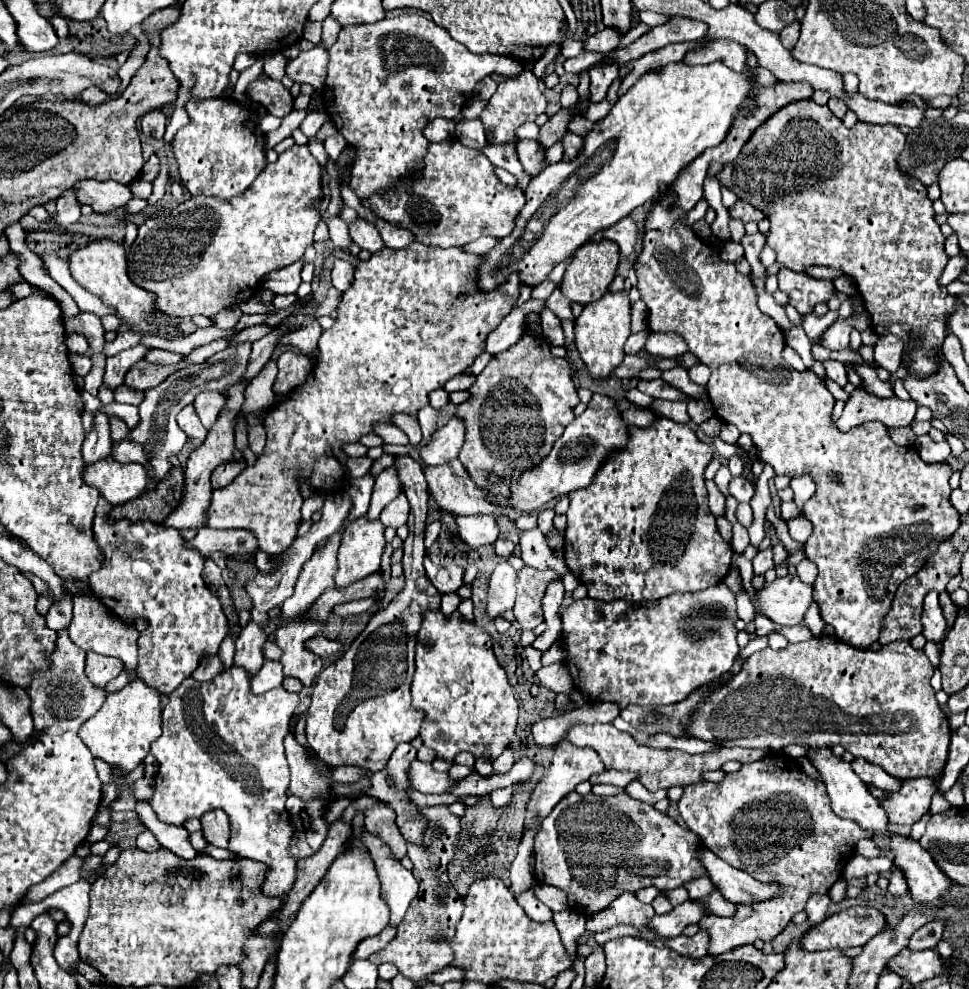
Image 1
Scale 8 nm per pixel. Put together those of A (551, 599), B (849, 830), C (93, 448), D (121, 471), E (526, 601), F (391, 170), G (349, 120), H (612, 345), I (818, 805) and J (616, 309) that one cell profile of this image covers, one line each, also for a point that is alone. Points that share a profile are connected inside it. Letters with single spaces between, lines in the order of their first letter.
A
B I
C
D
E
F G
H J

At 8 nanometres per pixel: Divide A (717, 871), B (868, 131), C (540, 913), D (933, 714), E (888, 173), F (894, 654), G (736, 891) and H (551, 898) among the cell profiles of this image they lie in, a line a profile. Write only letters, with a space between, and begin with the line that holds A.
A G
B E
C
D F
H

